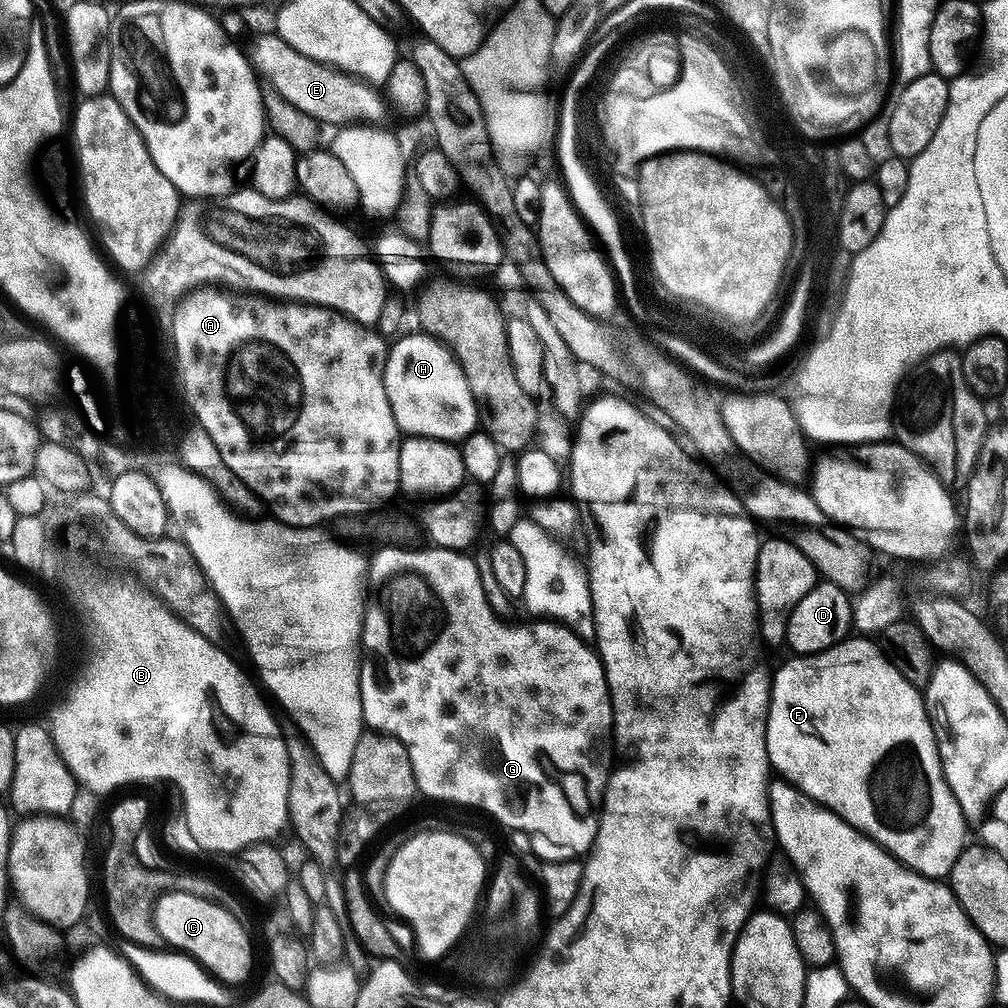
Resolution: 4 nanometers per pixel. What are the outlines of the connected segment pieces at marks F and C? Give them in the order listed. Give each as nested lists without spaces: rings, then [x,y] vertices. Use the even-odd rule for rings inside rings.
[[[845,638],[839,644],[830,646],[824,652],[813,656],[793,655],[780,669],[775,669],[772,676],[772,697],[768,703],[768,721],[766,722],[766,750],[768,751],[769,765],[774,769],[777,777],[783,778],[797,788],[800,792],[806,793],[811,800],[817,800],[824,808],[829,808],[834,814],[841,816],[850,826],[869,836],[875,844],[879,844],[889,852],[895,860],[905,864],[906,867],[914,869],[918,874],[933,878],[947,877],[952,871],[958,854],[966,847],[964,835],[970,831],[962,814],[962,806],[954,798],[950,786],[944,777],[940,751],[934,738],[932,723],[928,717],[928,711],[924,709],[924,698],[921,689],[915,688],[902,674],[898,674],[895,666],[888,661],[884,654],[883,647],[876,644],[872,638],[858,638],[852,640]]]
[[[163,892],[152,908],[152,917],[154,926],[158,926],[158,934],[162,934],[164,943],[169,949],[191,956],[220,984],[228,986],[232,980],[237,980],[240,985],[240,976],[248,972],[248,940],[244,940],[244,931],[240,932],[236,920],[232,920],[232,916],[227,914],[222,904],[217,904],[214,900],[198,898],[194,894]]]

